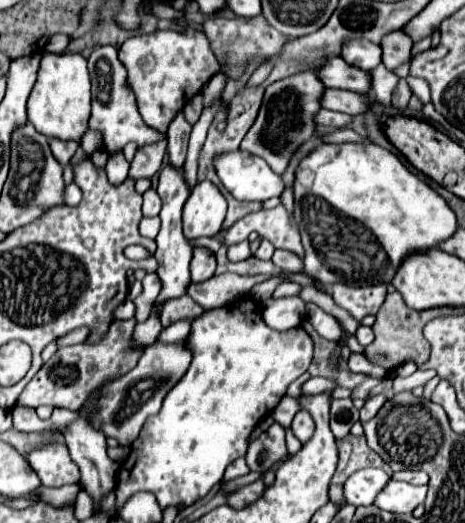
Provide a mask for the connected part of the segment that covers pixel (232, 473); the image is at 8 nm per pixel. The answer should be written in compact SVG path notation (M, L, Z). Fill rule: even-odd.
M239 457L237 461L233 461L233 463L227 467L227 471L225 471L225 479L227 479L227 481L229 481L229 479L237 479L237 477L247 475L247 473L249 473L249 467L247 467L245 459Z

